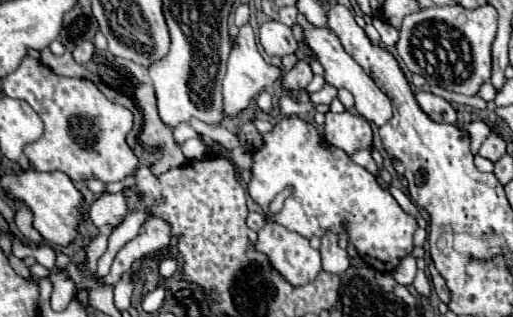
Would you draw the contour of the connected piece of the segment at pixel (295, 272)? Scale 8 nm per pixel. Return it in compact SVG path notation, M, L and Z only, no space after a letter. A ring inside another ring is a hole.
M267 223L257 235L257 251L265 253L291 285L305 285L321 271L319 251L299 233L287 231L277 223Z

